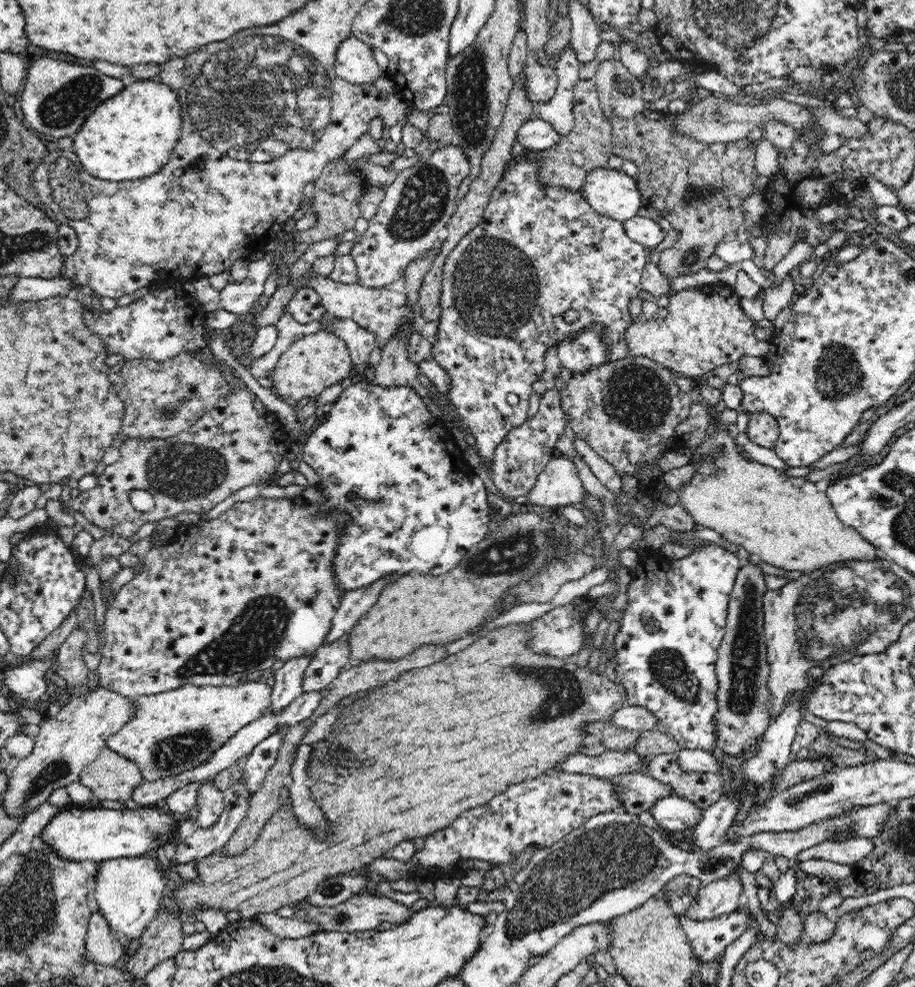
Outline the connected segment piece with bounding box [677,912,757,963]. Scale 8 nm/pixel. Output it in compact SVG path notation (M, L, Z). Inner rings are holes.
M730 912L712 920L692 920L678 914L680 924L692 947L692 954L707 963L722 956L728 944L732 944L743 932L756 931L757 923L749 913Z

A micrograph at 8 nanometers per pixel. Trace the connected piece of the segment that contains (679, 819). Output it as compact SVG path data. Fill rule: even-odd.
M676 795L658 799L649 812L664 830L679 832L695 826L703 815L702 808L698 808L691 800Z

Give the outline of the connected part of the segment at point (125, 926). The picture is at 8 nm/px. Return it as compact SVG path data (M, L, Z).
M154 855L104 860L91 867L95 869L94 897L98 911L116 935L120 932L130 940L139 941L141 934L160 912L166 888L173 884L172 878Z

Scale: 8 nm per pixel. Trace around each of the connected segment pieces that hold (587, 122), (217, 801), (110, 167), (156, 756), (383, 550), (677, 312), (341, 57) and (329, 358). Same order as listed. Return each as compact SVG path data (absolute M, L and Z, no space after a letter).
M579 79L576 86L573 88L573 105L574 105L574 126L575 128L564 137L560 142L542 152L537 152L541 156L541 168L539 169L539 178L541 184L558 185L570 189L571 192L581 192L582 185L588 172L594 171L596 168L606 168L608 160L614 156L612 151L612 128L608 119L604 116L599 96L596 90L595 81L593 79Z
M212 780L204 783L197 790L197 824L199 830L215 825L225 807L224 793Z
M158 78L137 79L122 92L100 103L72 137L78 161L90 176L122 182L153 176L172 156L181 136L177 91Z
M257 677L241 681L232 687L196 687L182 686L176 690L160 692L154 695L140 695L132 699L136 712L130 722L126 722L116 734L105 740L108 749L132 761L140 769L144 781L155 781L168 776L192 770L206 764L216 750L225 744L244 726L266 714L271 708L270 688Z
M363 378L341 392L325 420L308 433L302 458L320 476L318 487L326 498L324 504L313 508L315 514L337 512L347 518L331 564L335 583L344 591L358 590L388 574L416 571L440 576L456 568L468 549L484 540L490 524L484 482L464 461L463 450L450 433L450 424L434 418L414 389L380 386Z
M649 260L643 269L641 282L643 290L649 292L654 300L668 294L669 307L666 318L655 317L645 323L639 321L632 323L625 329L625 343L631 356L648 358L673 371L674 374L688 376L696 381L703 381L714 368L718 368L722 364L730 364L734 360L740 360L741 356L768 357L768 342L759 341L754 336L755 323L744 314L740 306L740 296L735 293L731 286L725 284L706 285L671 294L669 292L671 282L660 273L658 264L651 263Z
M354 35L338 45L335 69L346 83L360 86L373 83L384 73L372 55L372 48Z
M316 332L296 340L278 359L268 382L277 396L294 403L302 398L315 398L325 388L350 377L353 362L346 343L334 333Z

